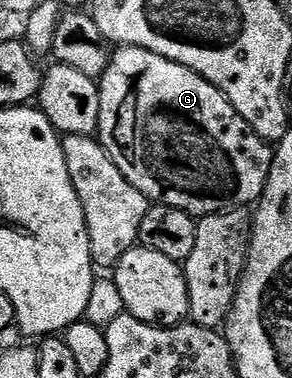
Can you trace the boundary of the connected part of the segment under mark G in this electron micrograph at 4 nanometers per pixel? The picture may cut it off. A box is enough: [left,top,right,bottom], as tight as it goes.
[96,46,273,216]

